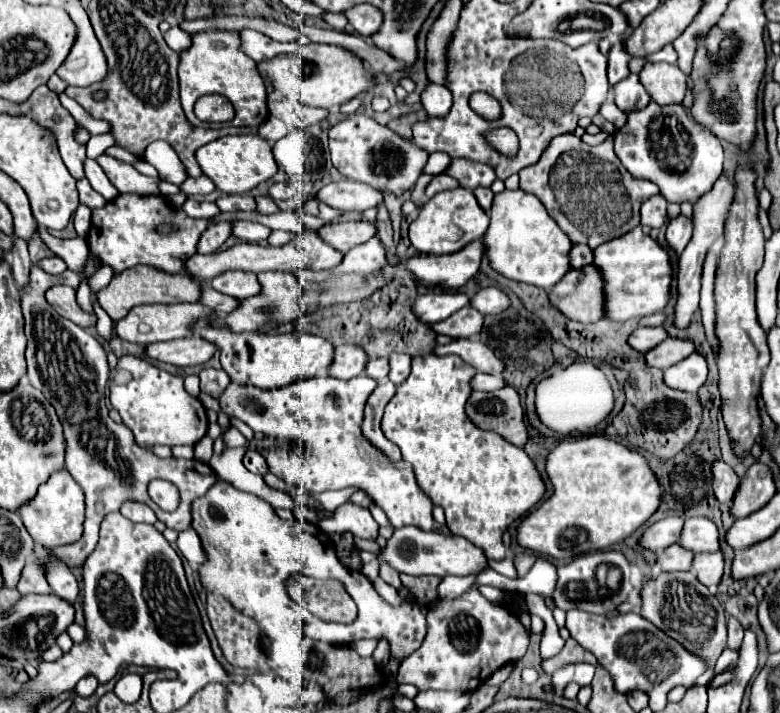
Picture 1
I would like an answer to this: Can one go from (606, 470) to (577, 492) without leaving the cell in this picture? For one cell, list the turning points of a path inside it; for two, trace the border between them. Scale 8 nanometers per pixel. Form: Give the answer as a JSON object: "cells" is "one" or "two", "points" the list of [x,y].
{"cells":"one","points":[[588,475]]}

